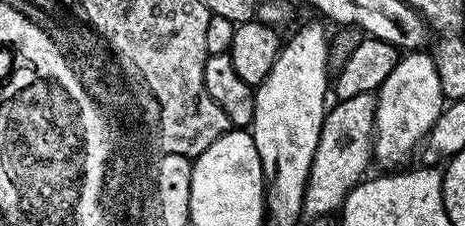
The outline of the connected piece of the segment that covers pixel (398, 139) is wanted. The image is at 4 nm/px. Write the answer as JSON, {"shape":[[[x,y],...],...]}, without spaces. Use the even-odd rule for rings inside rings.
{"shape":[[[420,50],[408,52],[393,66],[393,74],[385,78],[385,82],[379,87],[375,97],[375,139],[373,141],[373,160],[376,165],[380,164],[383,170],[399,170],[404,167],[403,160],[407,160],[426,141],[432,126],[437,118],[443,113],[445,97],[441,78],[437,78],[437,66],[435,57],[430,51]]]}

